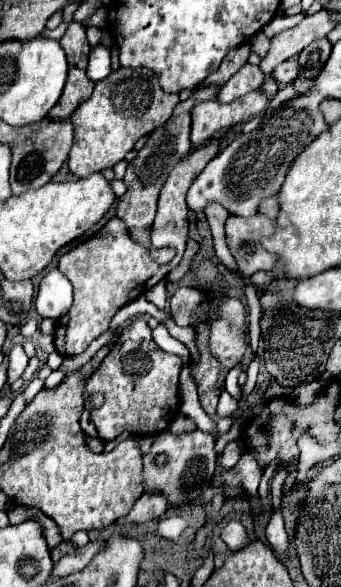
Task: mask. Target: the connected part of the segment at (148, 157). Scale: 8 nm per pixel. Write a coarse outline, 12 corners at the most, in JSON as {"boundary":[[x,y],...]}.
{"boundary":[[194,89],[130,161],[116,217],[150,245],[158,193],[190,151],[190,109],[218,97]]}

